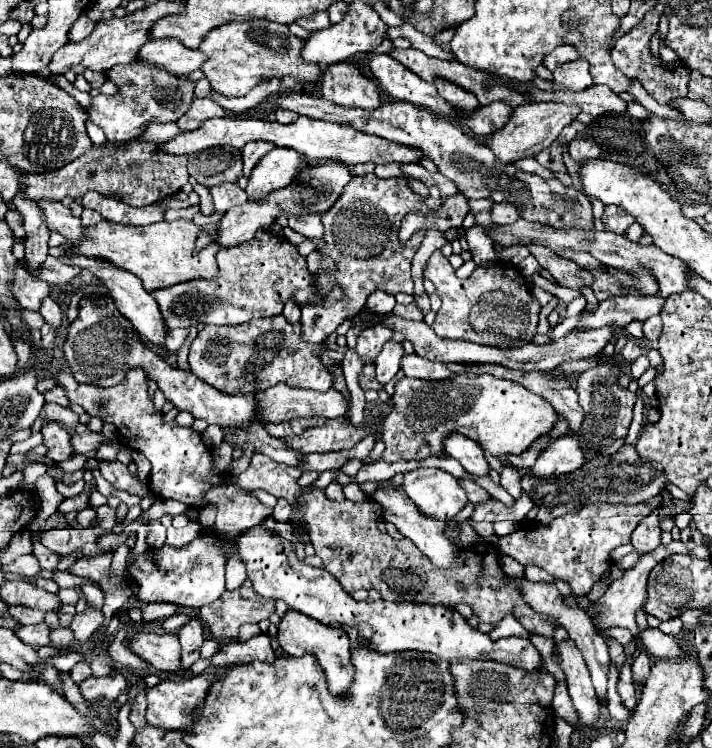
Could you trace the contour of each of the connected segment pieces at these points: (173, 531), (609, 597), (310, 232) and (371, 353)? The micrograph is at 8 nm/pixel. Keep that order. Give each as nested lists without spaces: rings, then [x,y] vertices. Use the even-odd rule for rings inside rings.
[[[188,522],[184,528],[168,528],[168,538],[166,538],[166,544],[172,544],[176,548],[192,542],[196,536],[200,536],[202,532],[202,526],[198,522]]]
[[[672,540],[670,544],[660,544],[656,550],[642,554],[640,560],[638,560],[632,568],[628,568],[628,570],[622,574],[622,578],[610,582],[606,594],[604,594],[598,602],[594,602],[594,608],[596,608],[596,612],[598,612],[598,616],[594,618],[594,624],[598,624],[600,628],[622,626],[622,628],[628,628],[628,630],[636,636],[638,632],[636,632],[636,620],[634,620],[634,618],[636,618],[636,612],[644,608],[646,598],[648,598],[648,592],[646,592],[648,574],[650,574],[650,570],[652,570],[658,562],[662,562],[664,558],[668,558],[668,556],[672,556],[672,554],[688,554],[688,548],[686,548],[680,540]]]
[[[290,216],[288,218],[288,226],[302,234],[304,238],[322,238],[322,224],[320,224],[320,216]]]
[[[374,326],[374,328],[364,330],[364,332],[358,336],[356,354],[358,354],[364,362],[372,362],[372,360],[380,354],[384,342],[388,342],[388,340],[392,338],[392,334],[394,334],[394,332],[392,332],[390,328],[386,328],[386,326]]]

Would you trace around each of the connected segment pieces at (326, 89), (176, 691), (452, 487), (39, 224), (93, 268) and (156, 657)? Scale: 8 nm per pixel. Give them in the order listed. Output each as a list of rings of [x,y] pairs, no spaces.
[[[354,58],[328,66],[324,70],[320,90],[322,98],[340,106],[354,106],[366,110],[374,110],[380,106],[378,84],[356,66]]]
[[[208,670],[200,676],[182,678],[180,682],[162,680],[156,688],[152,688],[148,692],[146,722],[152,726],[158,726],[158,728],[164,728],[164,730],[180,730],[180,728],[192,726],[194,724],[194,708],[206,700],[212,684],[214,684],[214,670]]]
[[[418,468],[414,472],[406,472],[404,474],[404,482],[400,484],[400,488],[404,490],[404,494],[418,506],[418,510],[430,518],[436,520],[452,520],[468,502],[466,492],[460,488],[458,480],[438,468]]]
[[[16,196],[14,200],[16,210],[24,216],[24,228],[26,228],[26,254],[20,260],[24,268],[28,270],[40,270],[46,256],[48,256],[48,226],[44,224],[44,218],[40,216],[40,208],[36,208],[34,200],[24,200],[24,196]]]
[[[74,256],[74,258],[70,258],[68,262],[64,260],[64,264],[78,266],[78,268],[82,268],[82,270],[92,272],[92,276],[98,278],[100,284],[108,288],[108,296],[112,298],[112,302],[116,304],[116,308],[120,310],[120,314],[122,314],[124,318],[128,318],[128,320],[132,322],[132,326],[134,326],[142,336],[146,336],[150,342],[154,342],[154,344],[164,344],[166,328],[164,328],[164,320],[160,320],[160,308],[158,308],[156,300],[142,288],[140,278],[132,276],[130,272],[124,272],[122,268],[116,268],[114,264],[110,264],[110,262],[102,260],[102,258]]]
[[[136,632],[128,648],[160,672],[174,676],[186,674],[186,668],[180,662],[180,642],[176,634]]]

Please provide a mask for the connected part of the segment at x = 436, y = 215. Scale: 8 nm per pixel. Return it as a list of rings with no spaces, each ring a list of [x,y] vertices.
[[[464,194],[452,196],[448,200],[444,200],[444,204],[436,210],[430,210],[428,214],[408,214],[402,220],[400,226],[400,240],[408,240],[416,230],[424,228],[424,230],[450,230],[456,226],[462,226],[464,218],[468,214],[468,200]]]

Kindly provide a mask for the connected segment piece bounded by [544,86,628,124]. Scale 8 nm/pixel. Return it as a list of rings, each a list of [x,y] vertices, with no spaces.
[[[590,86],[584,92],[564,92],[564,96],[544,96],[544,102],[564,102],[564,104],[576,104],[580,112],[580,122],[590,124],[598,116],[606,114],[626,114],[626,102],[614,94],[608,86]]]

